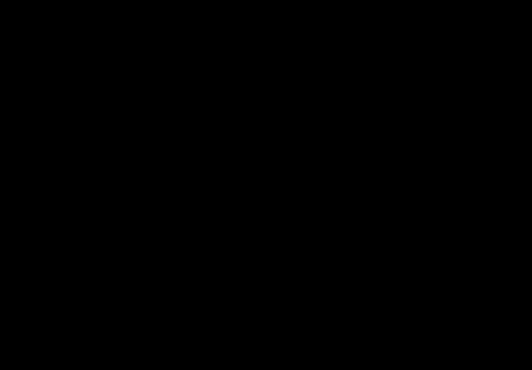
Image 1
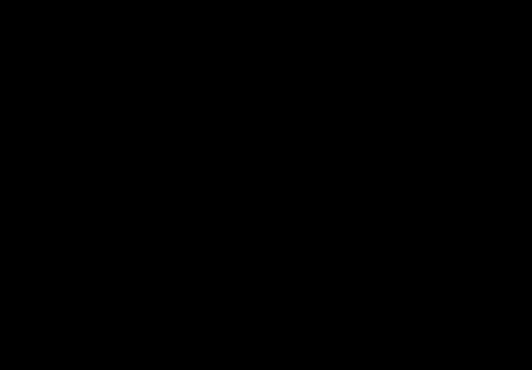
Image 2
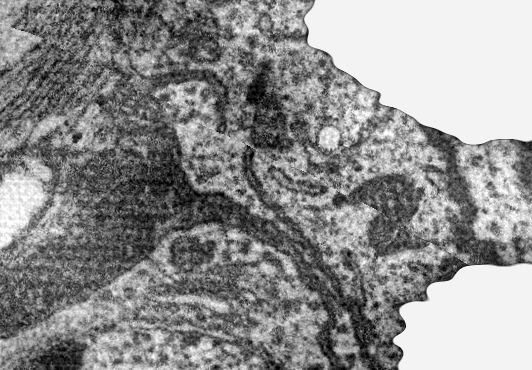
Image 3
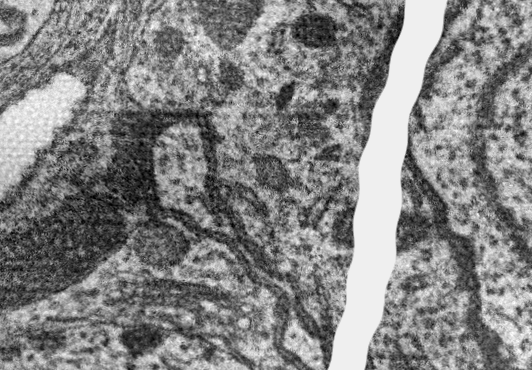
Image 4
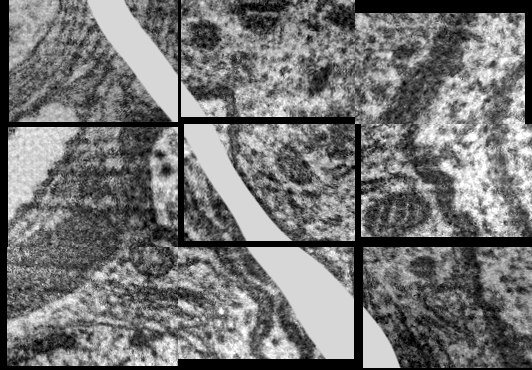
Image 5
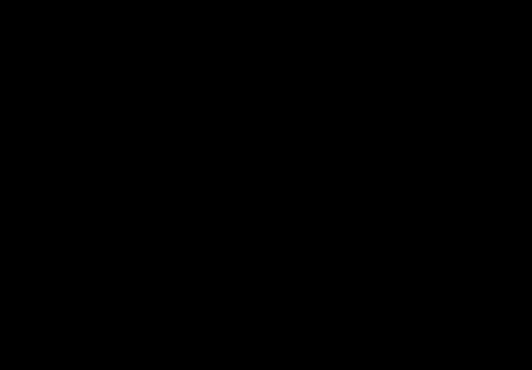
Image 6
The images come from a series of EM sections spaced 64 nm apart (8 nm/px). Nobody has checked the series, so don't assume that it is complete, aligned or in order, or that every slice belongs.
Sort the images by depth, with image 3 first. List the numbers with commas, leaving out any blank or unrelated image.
3, 5, 4

